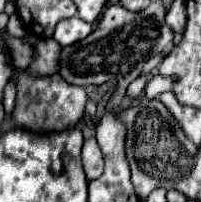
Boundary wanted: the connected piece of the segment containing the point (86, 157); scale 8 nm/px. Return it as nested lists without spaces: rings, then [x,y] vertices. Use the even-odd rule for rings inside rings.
[[[86,138],[84,146],[82,146],[82,164],[84,164],[84,172],[88,180],[100,178],[104,172],[104,158],[102,152],[96,144],[96,138]]]

